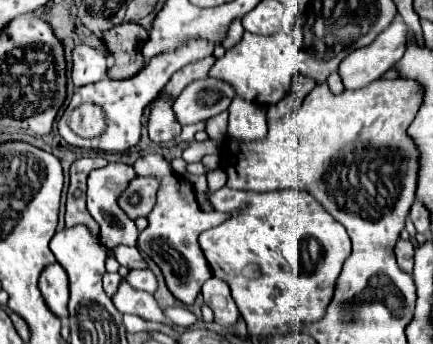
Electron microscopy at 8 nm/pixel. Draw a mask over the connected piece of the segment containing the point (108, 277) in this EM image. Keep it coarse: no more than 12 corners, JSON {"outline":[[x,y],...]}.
{"outline":[[105,274],[103,288],[109,296],[117,292],[121,280],[119,274]]}

